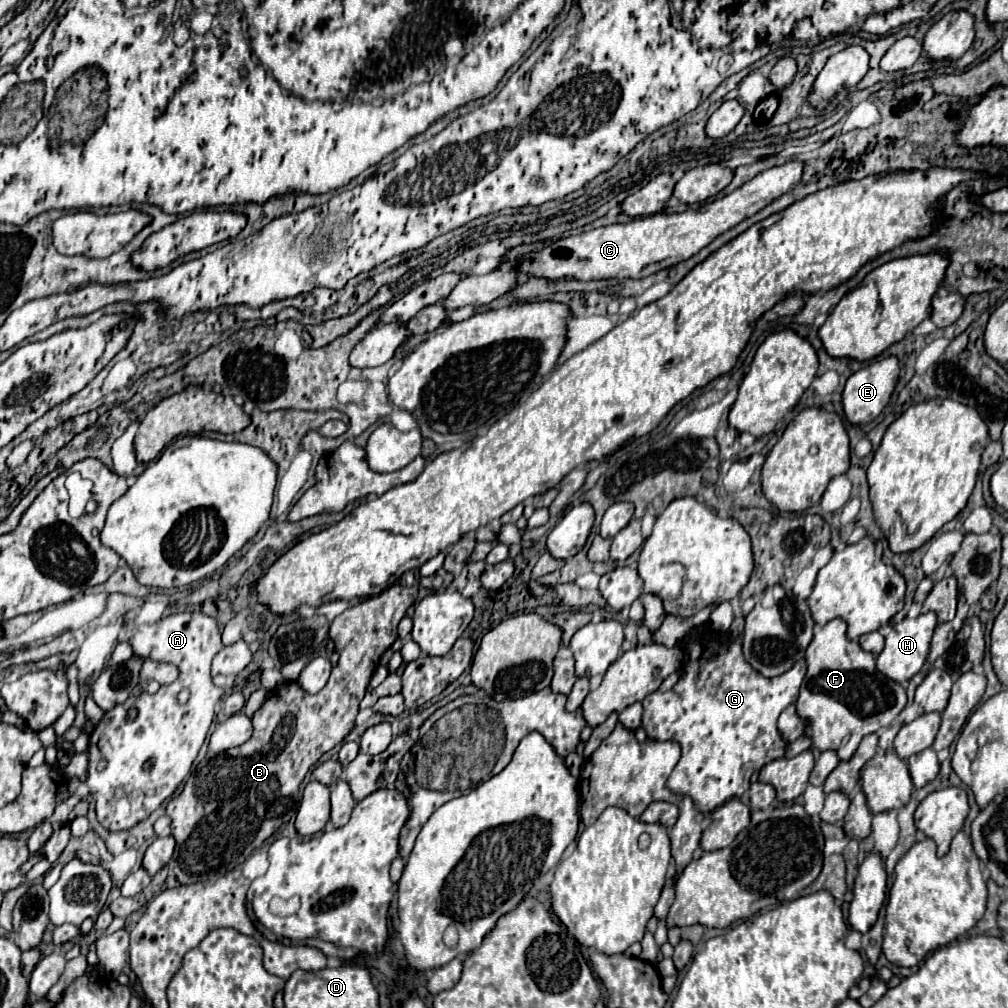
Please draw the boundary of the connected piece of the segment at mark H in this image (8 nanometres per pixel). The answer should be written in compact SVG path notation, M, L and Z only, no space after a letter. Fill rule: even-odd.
M928 611L928 613L920 613L918 617L904 617L900 623L892 625L890 633L886 635L886 645L882 649L882 653L876 659L876 669L886 675L892 681L908 681L912 679L920 667L924 665L926 657L928 657L928 647L930 647L930 639L936 627L936 613Z

